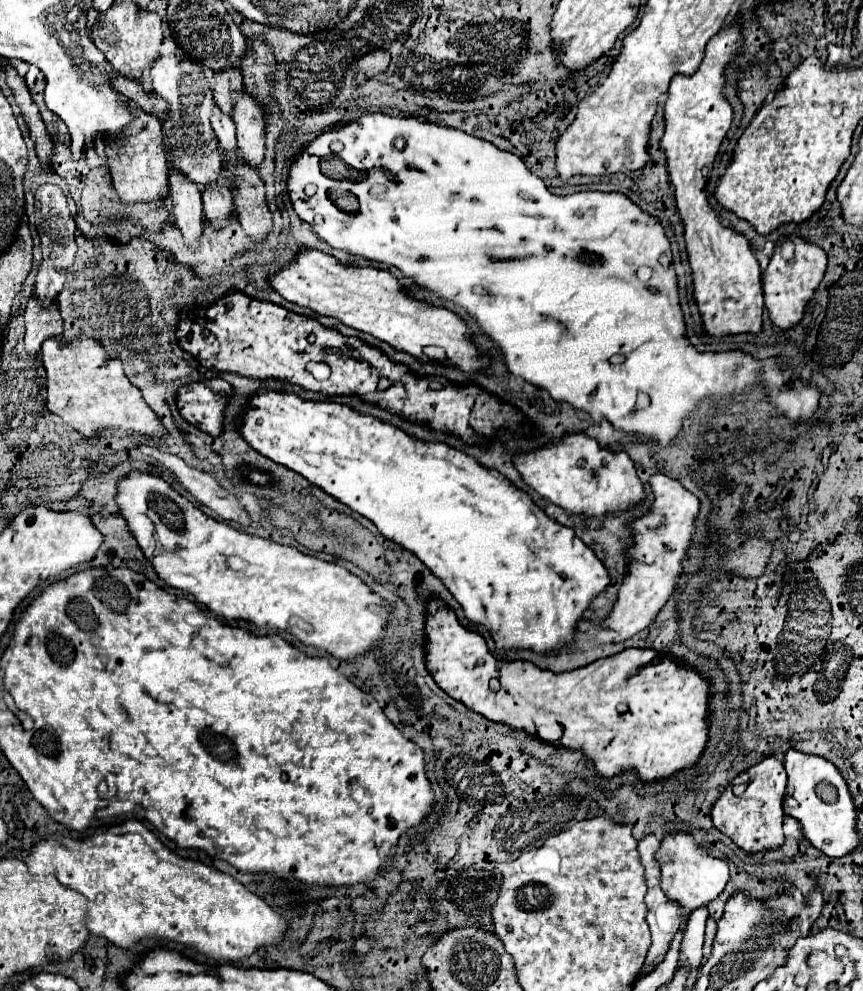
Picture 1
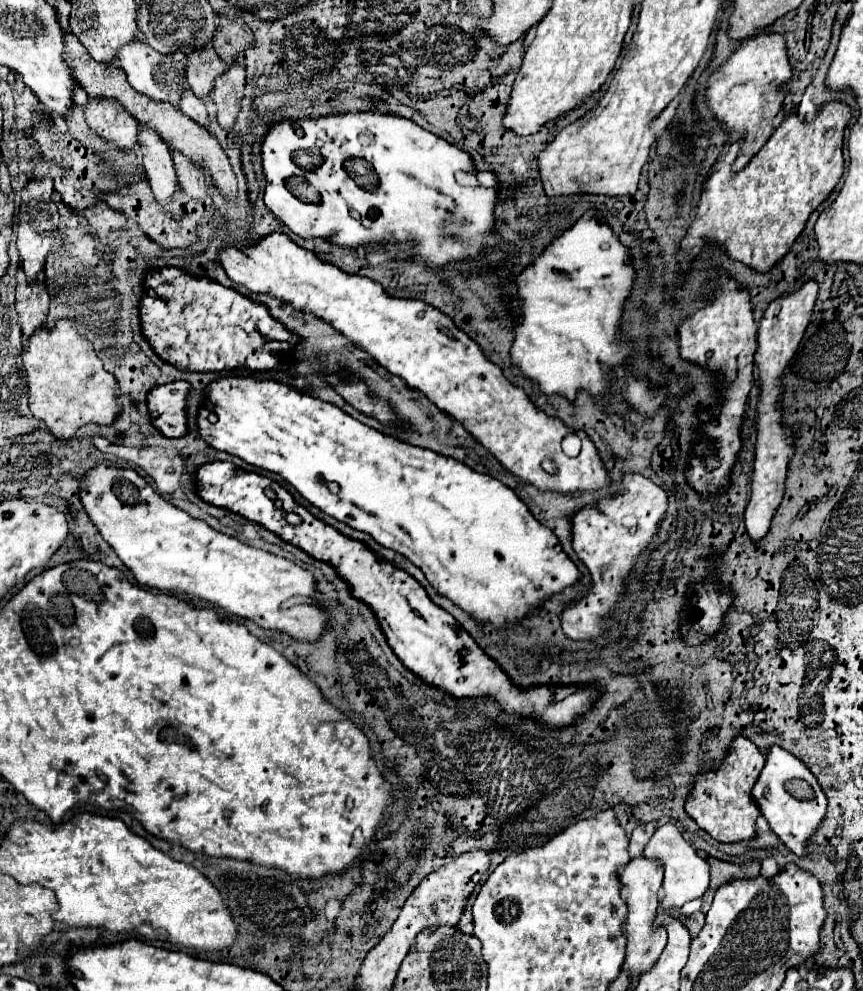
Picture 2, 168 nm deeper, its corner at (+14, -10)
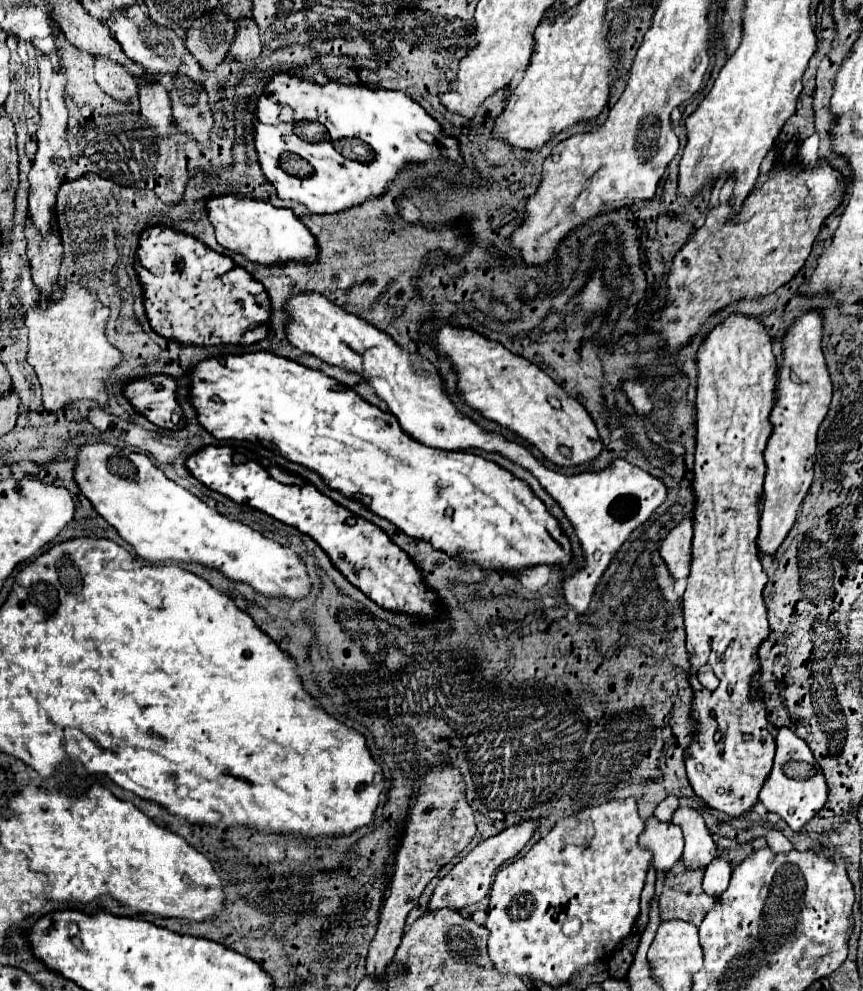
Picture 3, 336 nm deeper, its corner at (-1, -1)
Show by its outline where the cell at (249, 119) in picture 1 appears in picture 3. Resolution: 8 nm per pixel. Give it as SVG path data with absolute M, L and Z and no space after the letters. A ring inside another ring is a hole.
M243 18L243 22L239 22L235 42L231 44L231 56L239 64L255 62L261 56L259 30L253 18Z

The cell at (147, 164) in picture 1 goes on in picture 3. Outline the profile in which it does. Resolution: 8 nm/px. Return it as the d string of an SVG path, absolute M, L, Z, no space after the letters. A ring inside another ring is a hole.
M95 60L95 78L99 88L119 102L131 102L139 96L137 80L123 66L111 60Z

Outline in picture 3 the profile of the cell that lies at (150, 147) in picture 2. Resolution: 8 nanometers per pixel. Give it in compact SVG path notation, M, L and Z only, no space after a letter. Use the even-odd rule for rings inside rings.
M161 82L139 84L139 104L147 122L157 130L161 138L167 138L171 130L171 98Z

